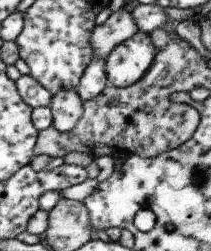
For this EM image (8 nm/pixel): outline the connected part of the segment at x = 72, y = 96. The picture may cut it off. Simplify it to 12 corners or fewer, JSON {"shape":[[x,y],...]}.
{"shape":[[75,90],[51,94],[53,128],[69,132],[81,118]]}

